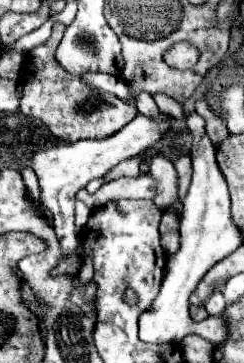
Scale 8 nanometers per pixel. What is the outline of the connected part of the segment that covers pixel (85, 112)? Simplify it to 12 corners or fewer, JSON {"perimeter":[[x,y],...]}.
{"perimeter":[[63,23],[27,53],[21,113],[67,143],[137,117],[55,63]]}

